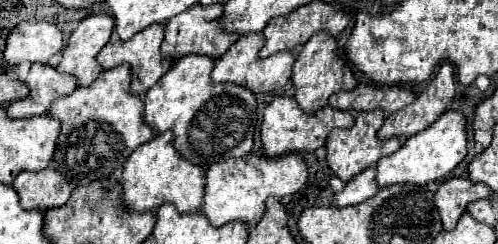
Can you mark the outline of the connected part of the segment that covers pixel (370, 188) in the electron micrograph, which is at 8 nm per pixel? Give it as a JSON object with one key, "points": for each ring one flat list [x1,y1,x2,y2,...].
{"points":[[376,168,364,170,362,174,358,174,356,178,352,178,344,192,334,194,334,204,336,206,352,206,352,204,360,204,370,200,372,196,376,196,380,190,380,186,376,184]]}

